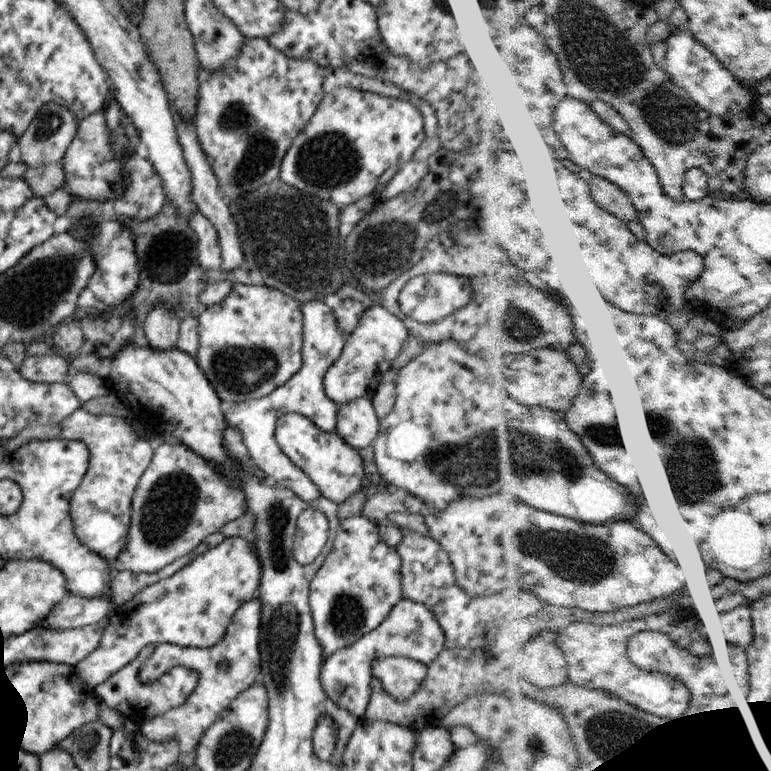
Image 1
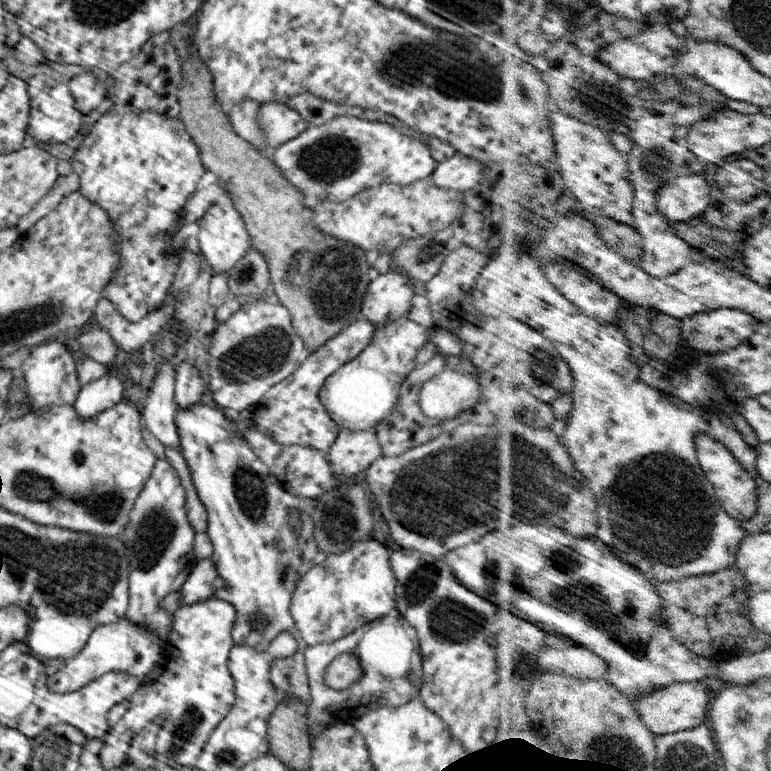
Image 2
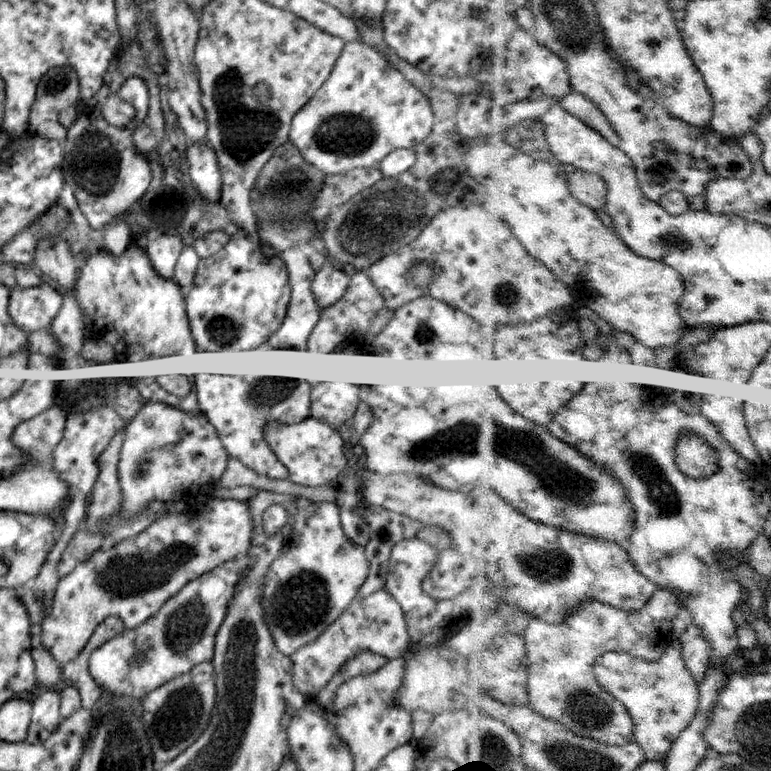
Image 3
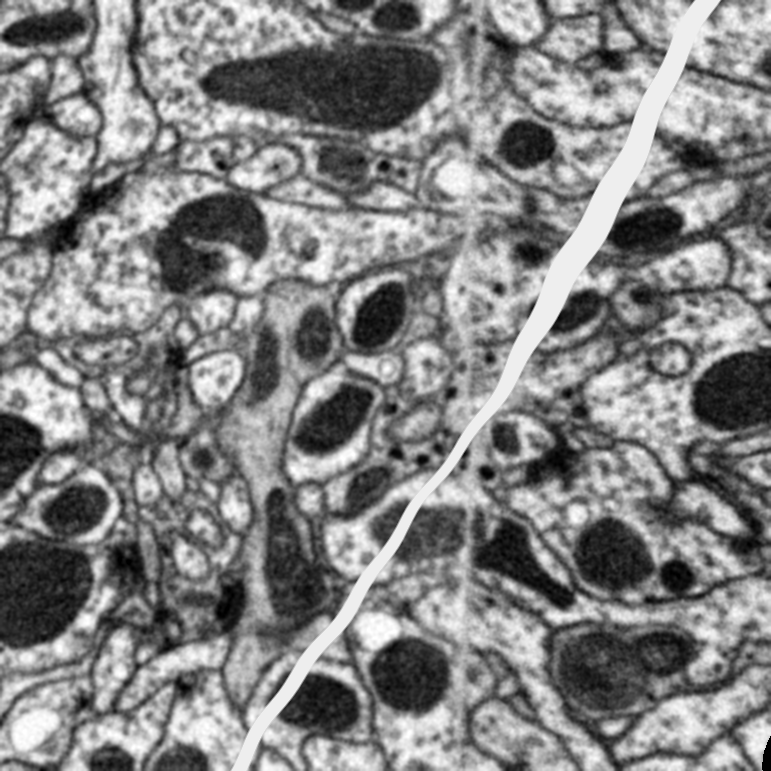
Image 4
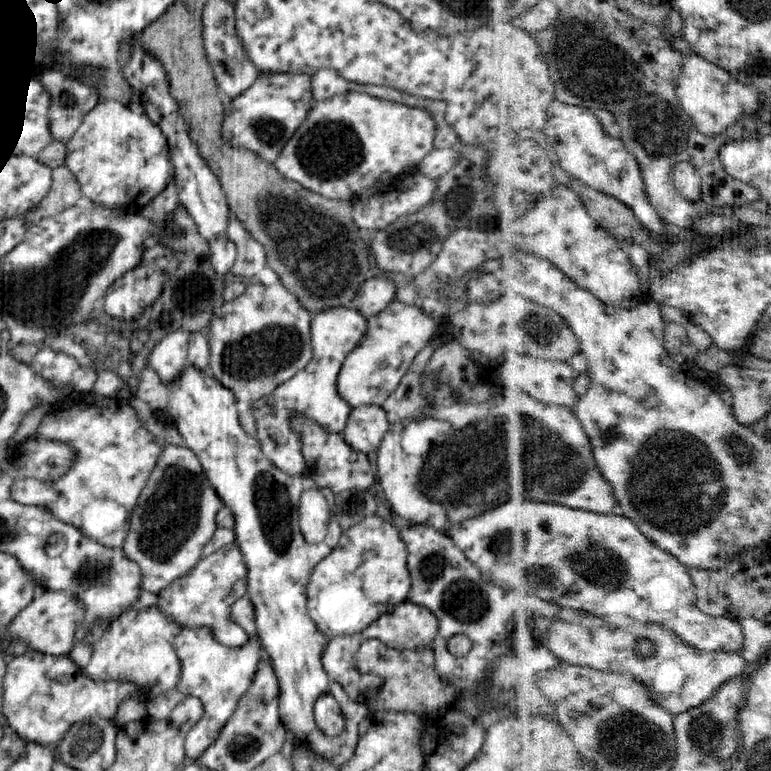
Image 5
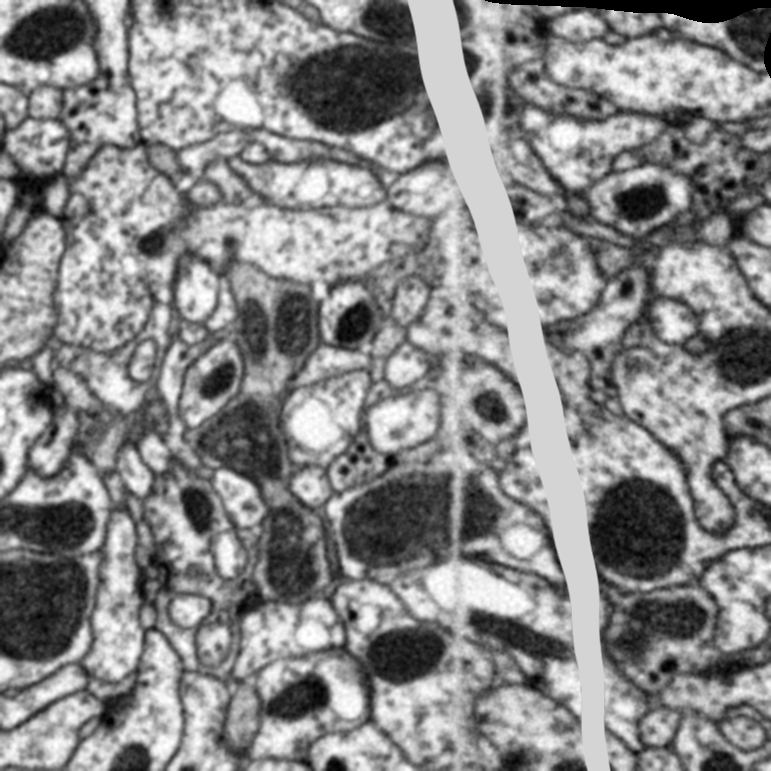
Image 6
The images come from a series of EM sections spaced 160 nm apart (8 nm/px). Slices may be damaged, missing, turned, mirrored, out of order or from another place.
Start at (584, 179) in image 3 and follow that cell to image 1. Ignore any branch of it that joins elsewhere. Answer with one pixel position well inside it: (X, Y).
(608, 194)

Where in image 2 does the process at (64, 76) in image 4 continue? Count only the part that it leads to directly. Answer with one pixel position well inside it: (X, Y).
(86, 91)

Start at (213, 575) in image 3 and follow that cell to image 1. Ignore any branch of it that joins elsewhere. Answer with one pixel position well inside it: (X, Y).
(225, 670)

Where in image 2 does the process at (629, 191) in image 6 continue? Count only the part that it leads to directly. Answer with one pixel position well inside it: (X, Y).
(684, 200)

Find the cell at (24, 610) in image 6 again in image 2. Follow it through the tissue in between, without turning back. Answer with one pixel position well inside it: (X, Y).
(69, 583)

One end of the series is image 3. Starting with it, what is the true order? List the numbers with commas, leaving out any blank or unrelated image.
3, 1, 5, 2, 6, 4

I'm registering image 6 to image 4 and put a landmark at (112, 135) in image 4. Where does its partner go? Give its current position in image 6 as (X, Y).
(96, 146)

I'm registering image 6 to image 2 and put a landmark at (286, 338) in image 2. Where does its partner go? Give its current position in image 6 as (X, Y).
(243, 363)

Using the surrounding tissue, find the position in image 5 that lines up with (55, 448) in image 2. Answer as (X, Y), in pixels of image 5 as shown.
(63, 451)

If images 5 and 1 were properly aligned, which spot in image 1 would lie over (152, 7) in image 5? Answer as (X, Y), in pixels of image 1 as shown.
(138, 17)

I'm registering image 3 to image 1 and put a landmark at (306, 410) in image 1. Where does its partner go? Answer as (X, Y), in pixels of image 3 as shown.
(286, 396)

